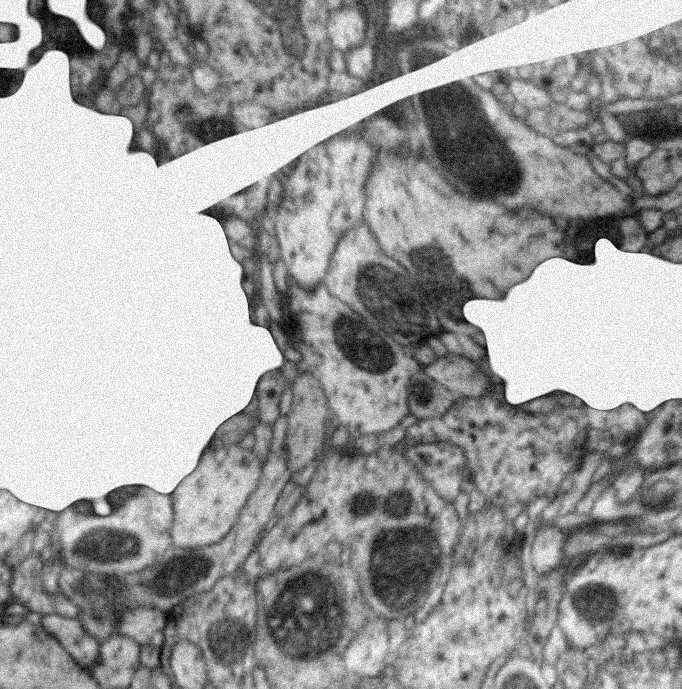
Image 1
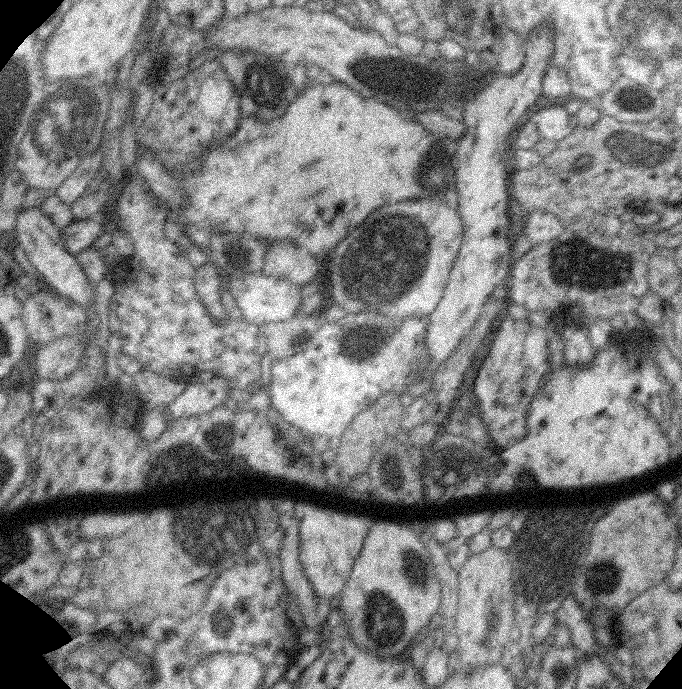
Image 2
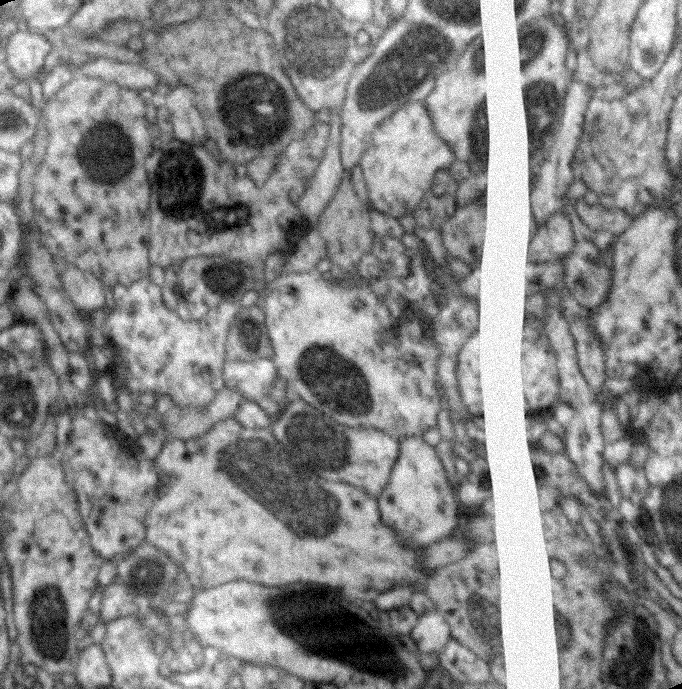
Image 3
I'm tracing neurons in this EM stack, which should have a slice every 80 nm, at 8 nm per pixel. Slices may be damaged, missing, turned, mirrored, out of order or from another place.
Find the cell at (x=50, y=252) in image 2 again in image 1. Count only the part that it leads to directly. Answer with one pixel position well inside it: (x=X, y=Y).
(x=677, y=486)

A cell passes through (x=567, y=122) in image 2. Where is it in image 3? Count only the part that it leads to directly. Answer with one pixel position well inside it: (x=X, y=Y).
(x=430, y=633)

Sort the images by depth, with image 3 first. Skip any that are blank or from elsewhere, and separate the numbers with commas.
3, 1, 2

